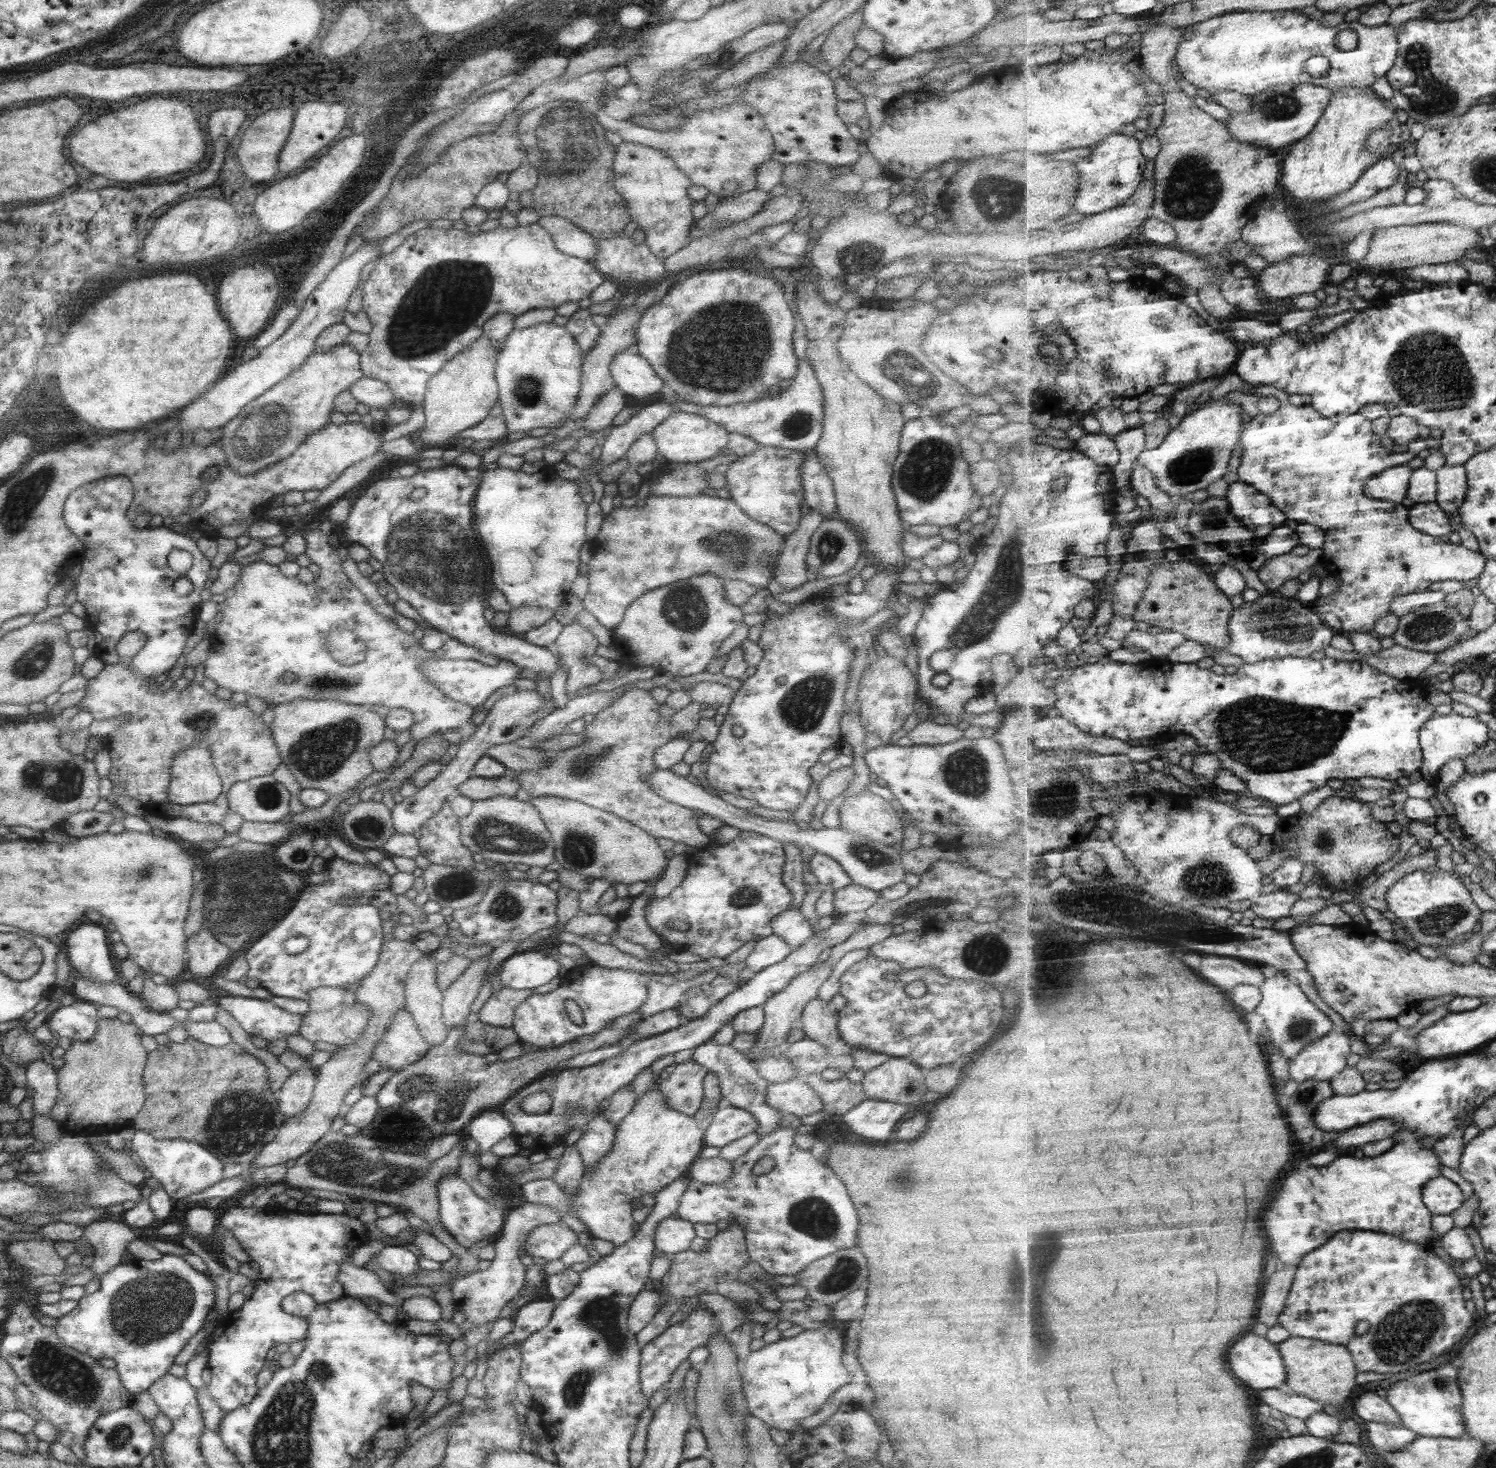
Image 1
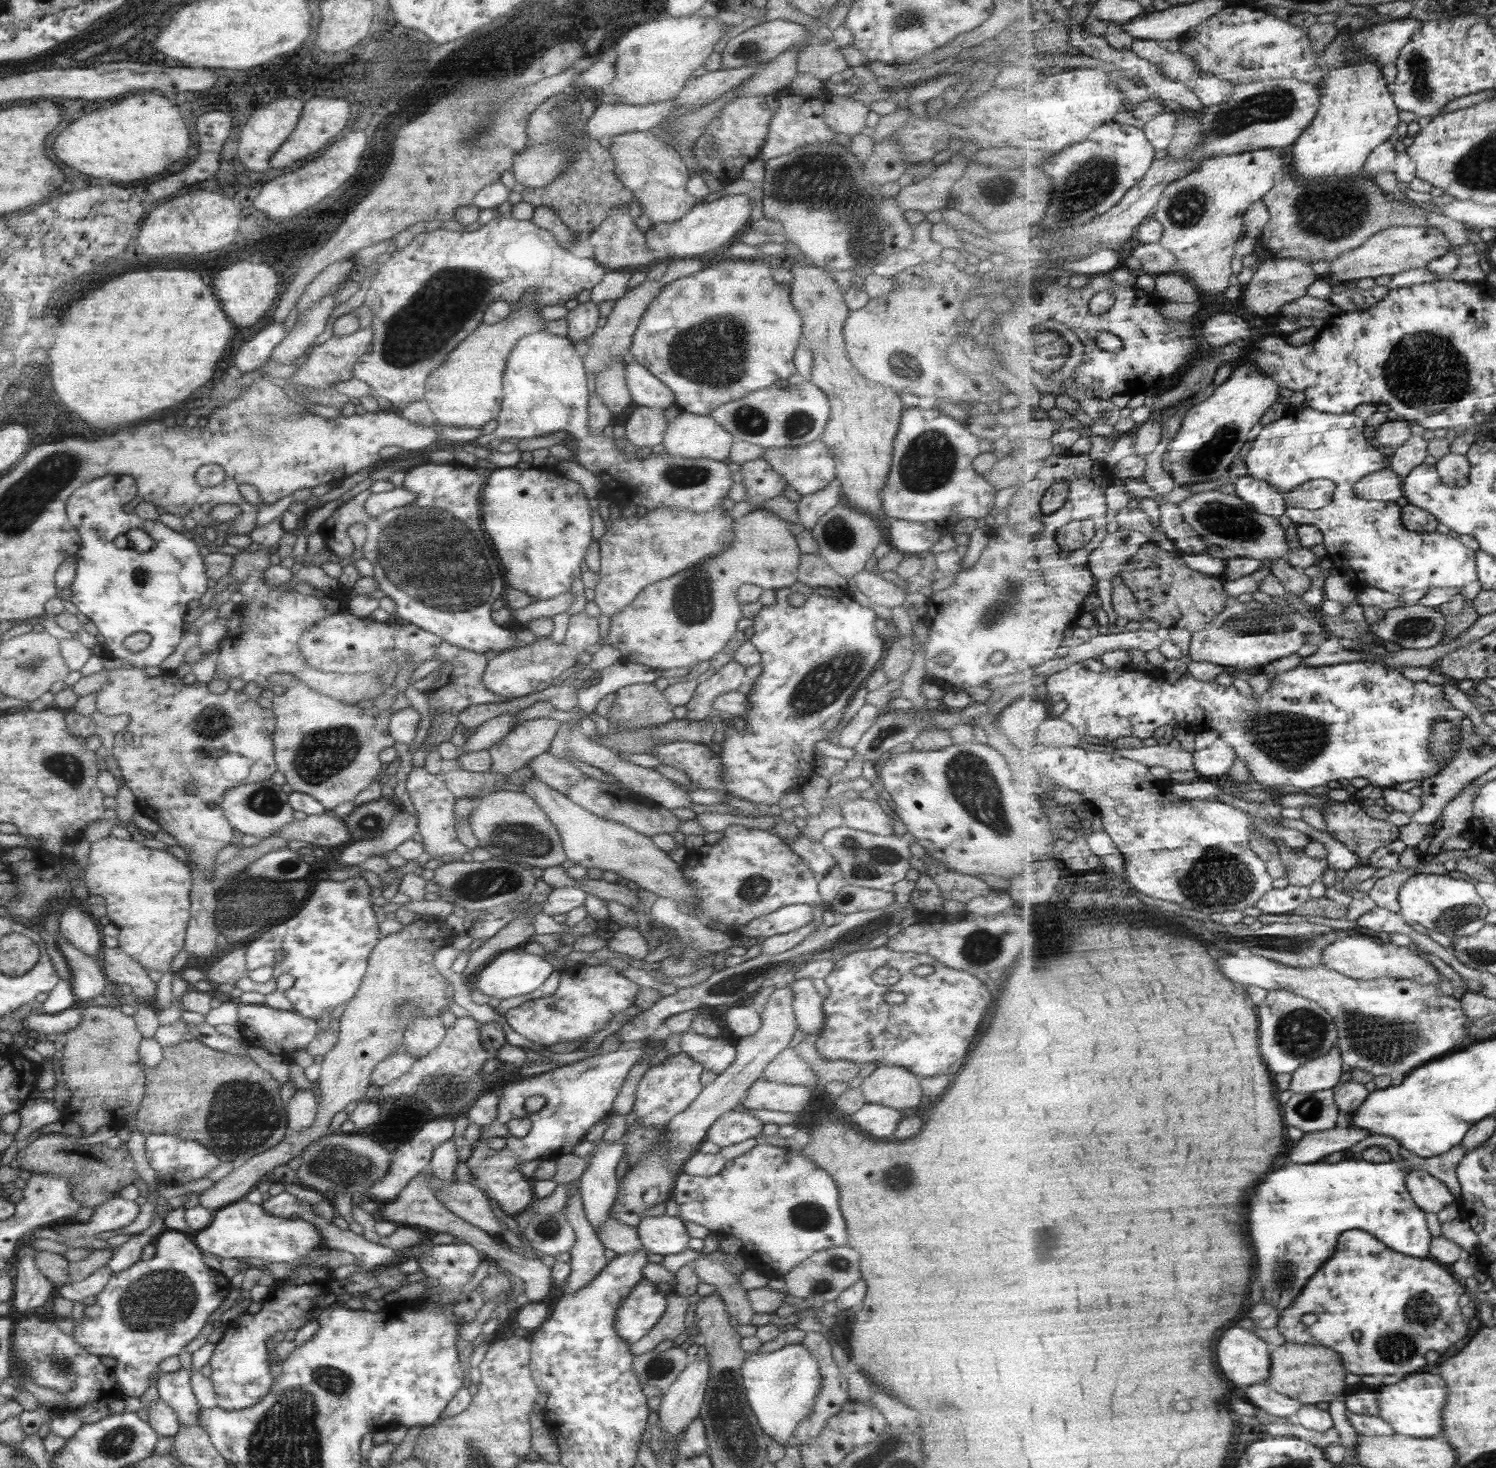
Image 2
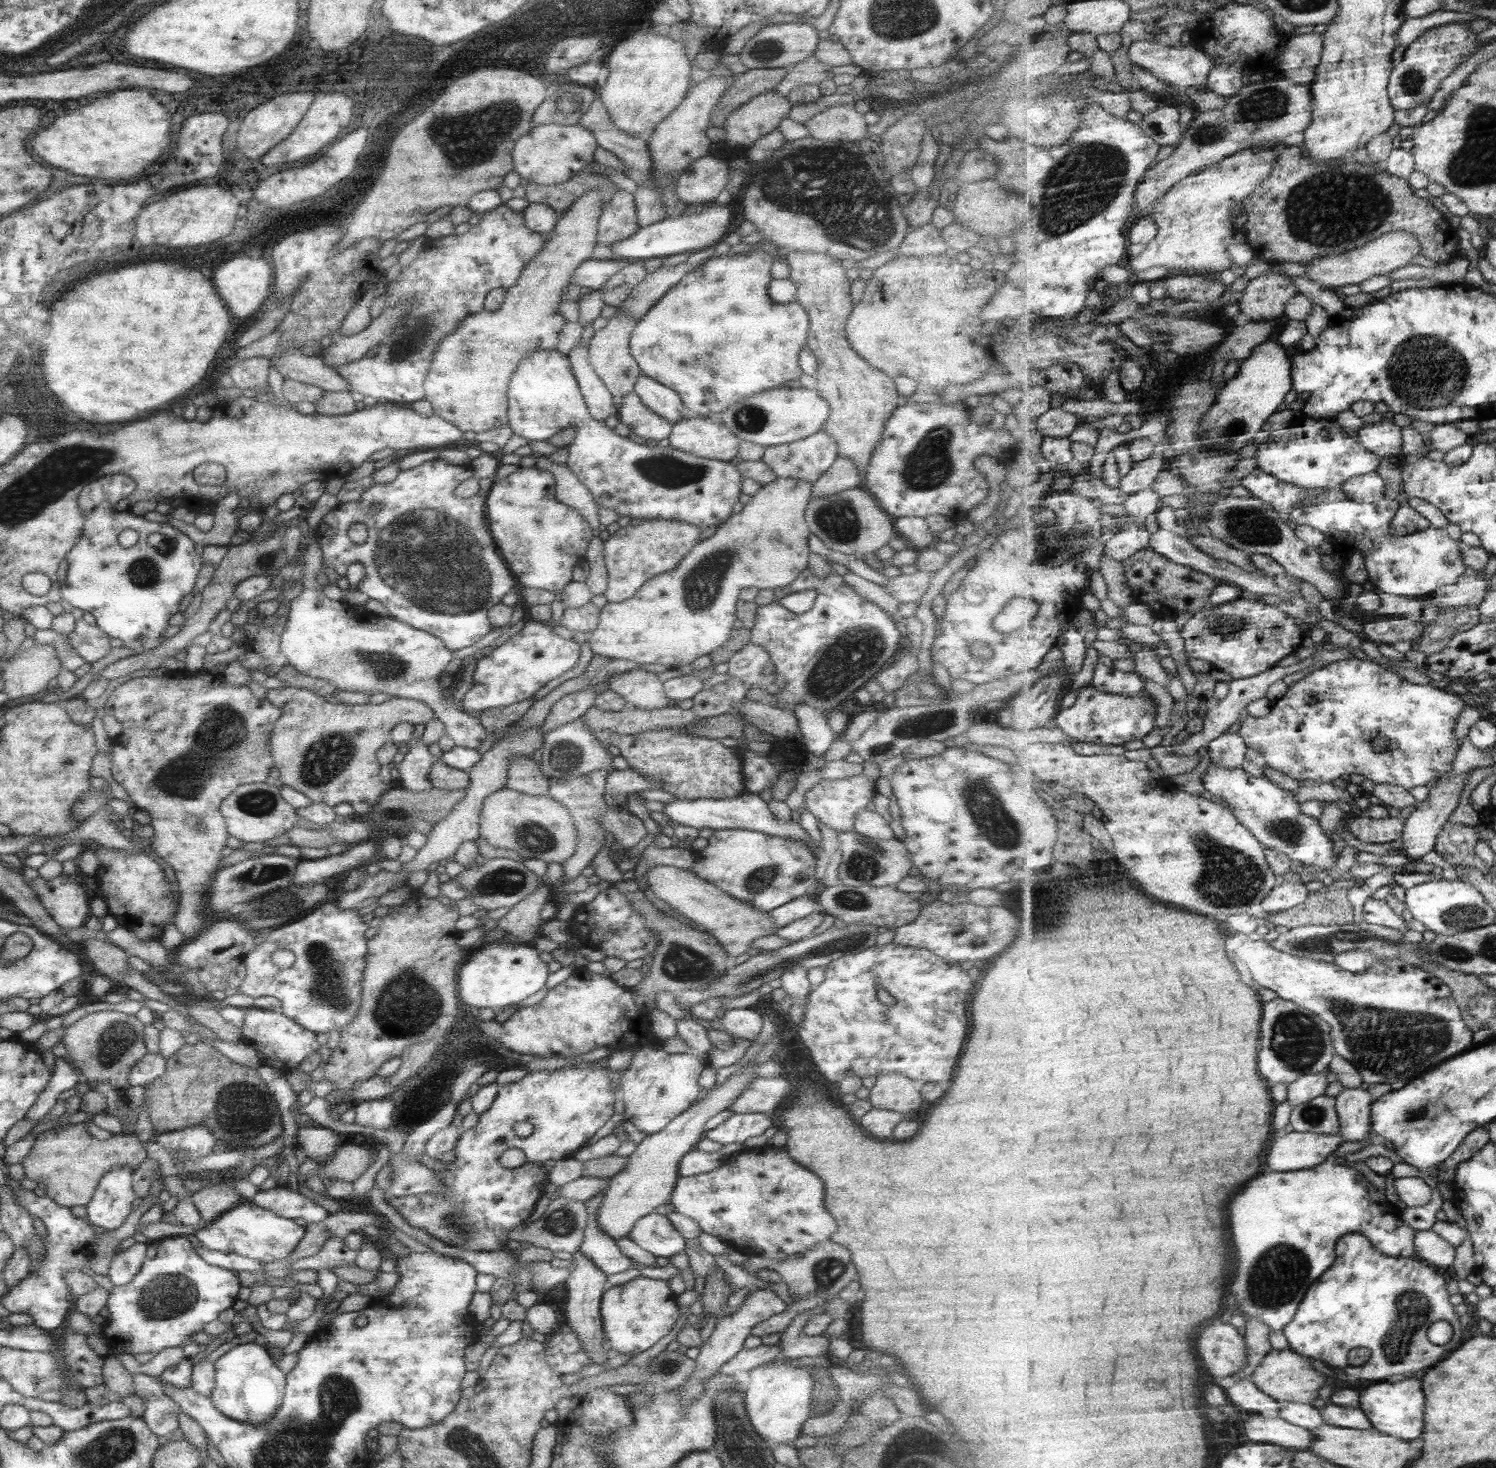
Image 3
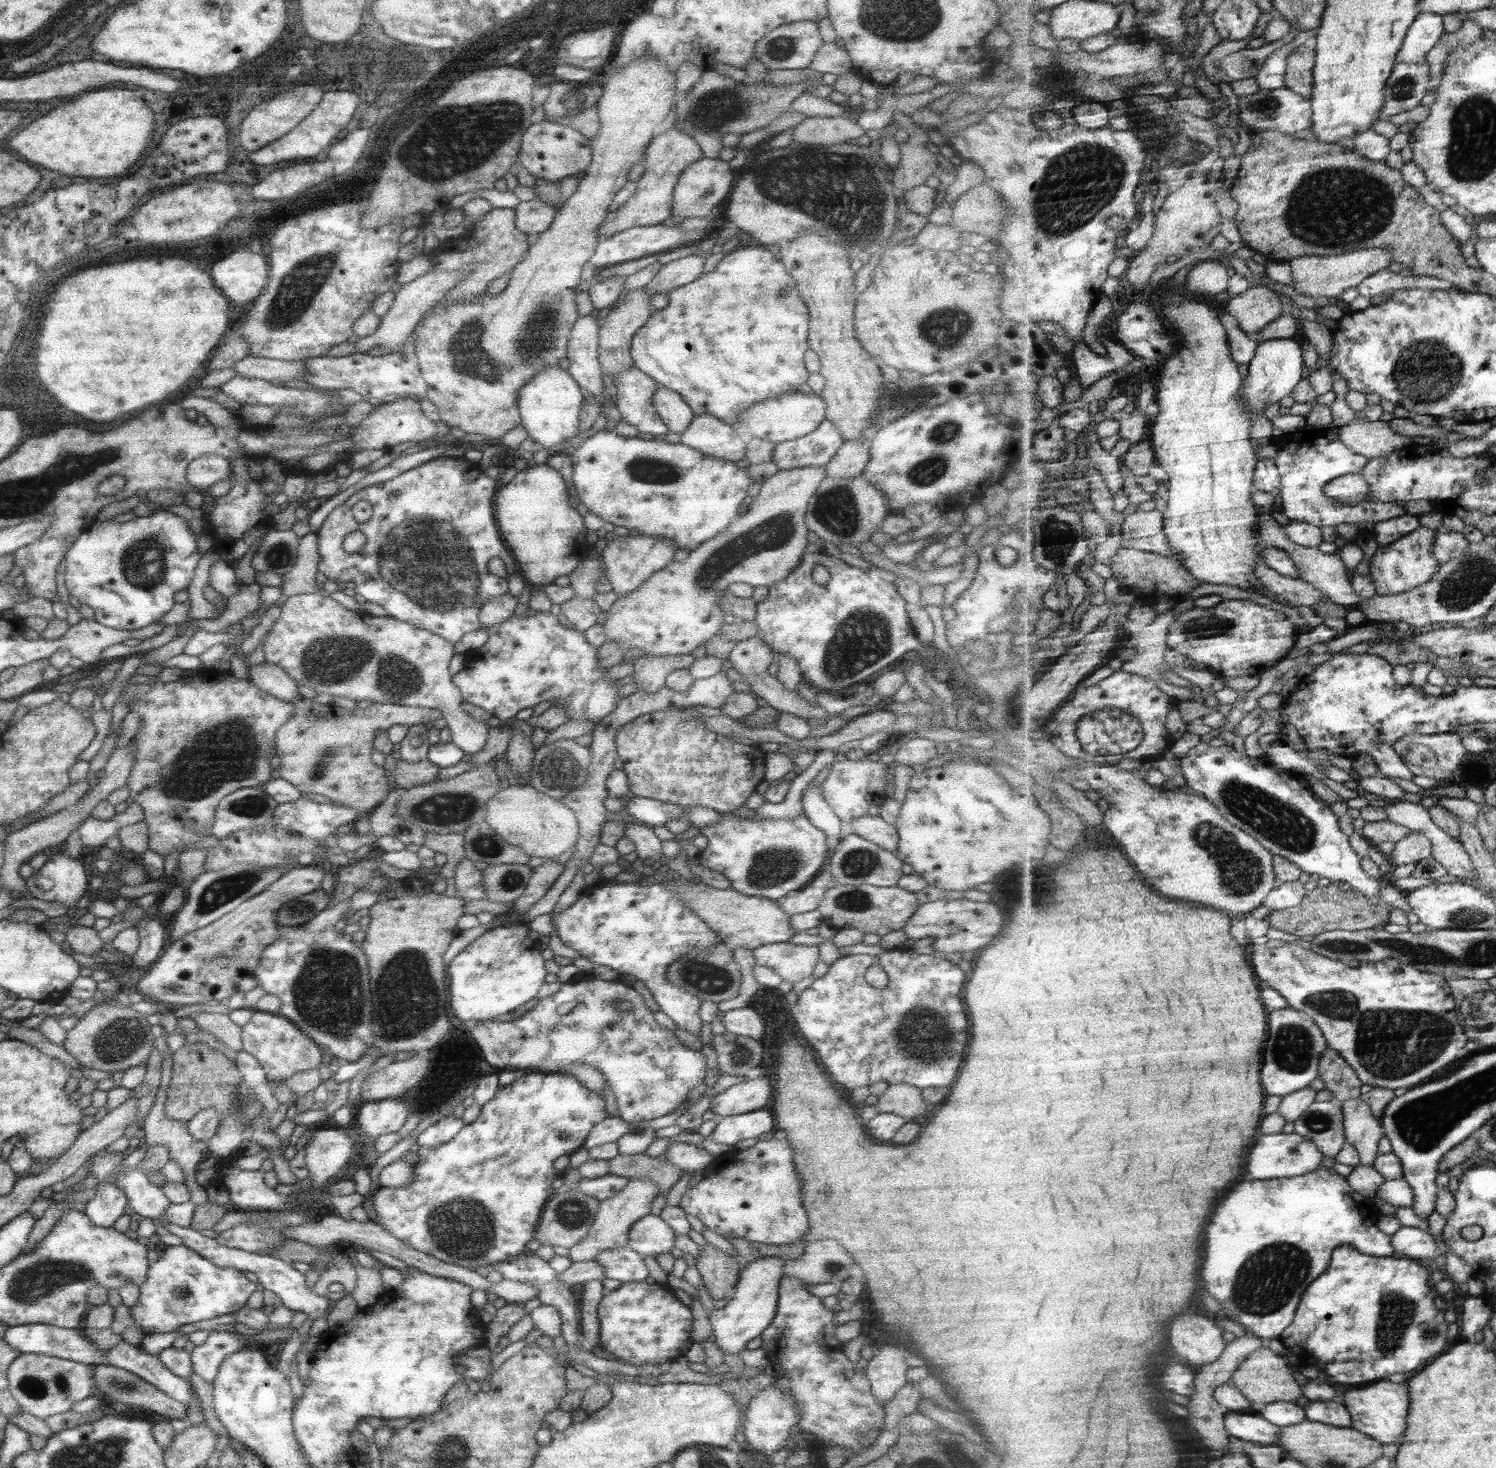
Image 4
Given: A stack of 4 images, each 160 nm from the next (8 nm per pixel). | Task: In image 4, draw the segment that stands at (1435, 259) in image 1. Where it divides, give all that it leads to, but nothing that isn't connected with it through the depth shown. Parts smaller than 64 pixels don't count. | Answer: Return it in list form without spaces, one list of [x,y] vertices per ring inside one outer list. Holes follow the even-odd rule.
[[[1368,248],[1333,256],[1300,256],[1289,262],[1293,279],[1292,288],[1310,297],[1325,296],[1331,301],[1339,300],[1339,296],[1345,290],[1356,288],[1369,276],[1389,268],[1393,261],[1394,254],[1389,249],[1382,248]]]

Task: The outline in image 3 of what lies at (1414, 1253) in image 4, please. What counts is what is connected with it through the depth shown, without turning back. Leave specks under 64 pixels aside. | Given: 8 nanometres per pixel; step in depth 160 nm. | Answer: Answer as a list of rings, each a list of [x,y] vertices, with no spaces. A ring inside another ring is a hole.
[[[1433,1230],[1415,1232],[1416,1258],[1443,1269],[1455,1262],[1455,1246]]]

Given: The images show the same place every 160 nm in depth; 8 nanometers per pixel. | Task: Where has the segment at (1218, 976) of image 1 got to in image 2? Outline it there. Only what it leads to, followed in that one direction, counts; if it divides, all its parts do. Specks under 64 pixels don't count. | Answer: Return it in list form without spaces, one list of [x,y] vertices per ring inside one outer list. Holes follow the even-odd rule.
[[[1227,954],[1219,957],[1221,972],[1231,978],[1231,970],[1249,970],[1249,984],[1269,991],[1290,990],[1319,1003],[1333,1017],[1338,1028],[1338,1044],[1345,1064],[1361,1068],[1376,1077],[1393,1074],[1393,1086],[1399,1086],[1416,1068],[1449,1054],[1455,1048],[1467,1046],[1468,1028],[1473,1022],[1463,1008],[1461,999],[1439,993],[1439,986],[1419,984],[1406,978],[1377,978],[1357,980],[1321,966],[1291,968],[1270,957],[1238,957]]]

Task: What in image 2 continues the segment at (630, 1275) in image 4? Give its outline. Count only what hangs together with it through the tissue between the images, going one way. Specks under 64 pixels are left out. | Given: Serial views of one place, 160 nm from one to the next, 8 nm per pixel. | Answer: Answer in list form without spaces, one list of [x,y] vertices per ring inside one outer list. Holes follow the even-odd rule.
[[[620,1141],[613,1142],[613,1144],[607,1144],[607,1142],[595,1142],[597,1145],[597,1149],[590,1152],[587,1156],[587,1168],[583,1170],[583,1174],[581,1174],[581,1178],[578,1179],[578,1193],[580,1196],[580,1201],[582,1204],[582,1209],[585,1215],[585,1218],[588,1220],[588,1223],[596,1230],[595,1234],[597,1234],[598,1228],[601,1223],[604,1223],[606,1216],[609,1214],[610,1207],[614,1203],[614,1199],[616,1198],[616,1191],[618,1188],[617,1178],[615,1178],[615,1168],[619,1159],[623,1154],[623,1144]]]

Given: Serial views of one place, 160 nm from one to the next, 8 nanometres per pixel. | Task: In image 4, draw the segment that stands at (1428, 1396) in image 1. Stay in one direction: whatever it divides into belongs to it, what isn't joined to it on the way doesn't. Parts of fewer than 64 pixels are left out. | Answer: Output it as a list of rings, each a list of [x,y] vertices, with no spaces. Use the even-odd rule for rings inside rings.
[[[1383,1380],[1371,1384],[1371,1386],[1363,1386],[1363,1388],[1355,1387],[1343,1395],[1342,1402],[1352,1414],[1352,1426],[1361,1432],[1367,1433],[1369,1436],[1375,1437],[1383,1444],[1396,1444],[1404,1439],[1408,1427],[1408,1416],[1410,1416],[1410,1386],[1407,1382],[1395,1384],[1391,1380]]]

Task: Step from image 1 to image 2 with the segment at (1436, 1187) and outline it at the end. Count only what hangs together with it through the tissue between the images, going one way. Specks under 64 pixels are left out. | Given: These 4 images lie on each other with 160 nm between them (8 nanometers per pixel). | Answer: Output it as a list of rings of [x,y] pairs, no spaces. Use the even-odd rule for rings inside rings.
[[[1415,1168],[1407,1175],[1408,1189],[1412,1197],[1425,1212],[1441,1212],[1450,1204],[1457,1201],[1457,1197],[1450,1188],[1439,1178]]]

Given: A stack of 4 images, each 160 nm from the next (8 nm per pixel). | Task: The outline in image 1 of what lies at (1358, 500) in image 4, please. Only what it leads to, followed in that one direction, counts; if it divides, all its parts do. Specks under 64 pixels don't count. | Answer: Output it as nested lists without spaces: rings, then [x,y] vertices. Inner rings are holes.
[[[1408,465],[1388,468],[1366,482],[1365,494],[1377,500],[1401,503],[1408,498],[1413,471]]]

